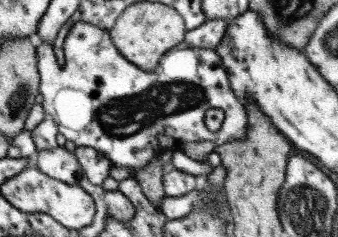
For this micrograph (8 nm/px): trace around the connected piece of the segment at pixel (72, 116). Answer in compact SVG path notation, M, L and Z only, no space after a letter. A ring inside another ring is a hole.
M82 21L70 27L64 37L64 64L61 66L56 64L53 45L42 41L36 42L35 48L38 94L42 96L39 105L46 118L56 123L57 131L65 140L70 140L76 147L90 147L101 152L110 160L112 167L122 166L130 170L133 176L152 160L152 156L157 156L162 151L180 150L189 140L222 145L232 139L244 139L244 131L248 130L246 110L241 100L230 90L222 61L213 48L193 47L183 40L164 52L152 72L144 72L130 64L114 48L109 31ZM210 108L220 108L225 115L220 128L215 132L208 130L202 121L204 111Z

